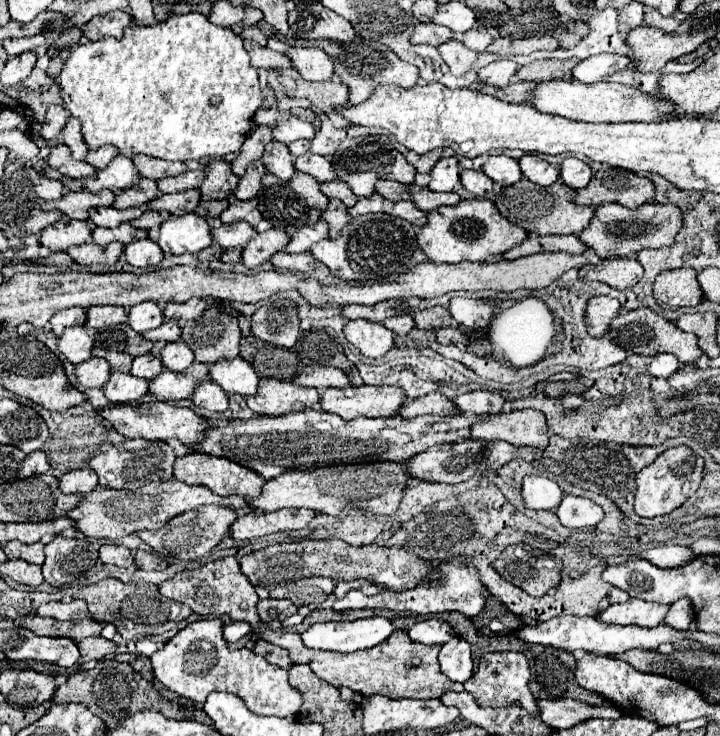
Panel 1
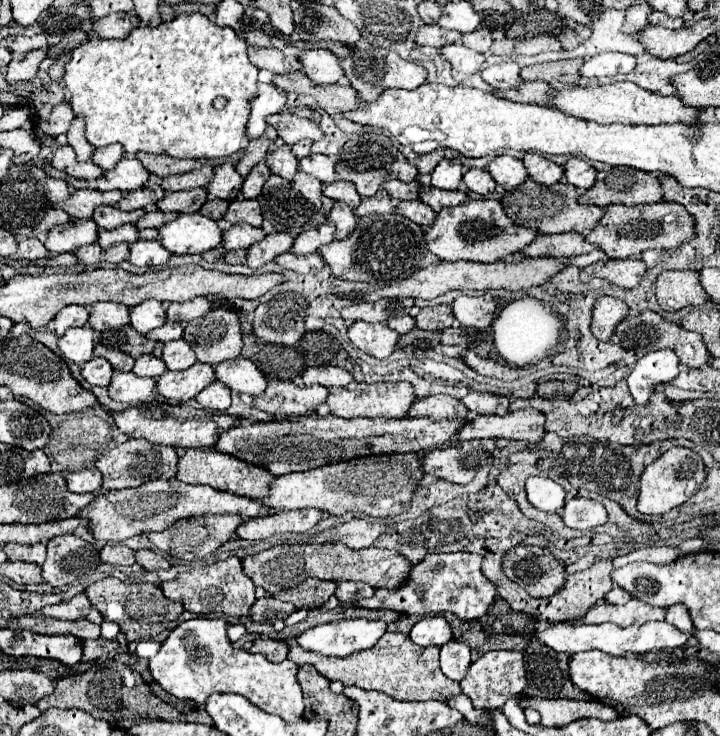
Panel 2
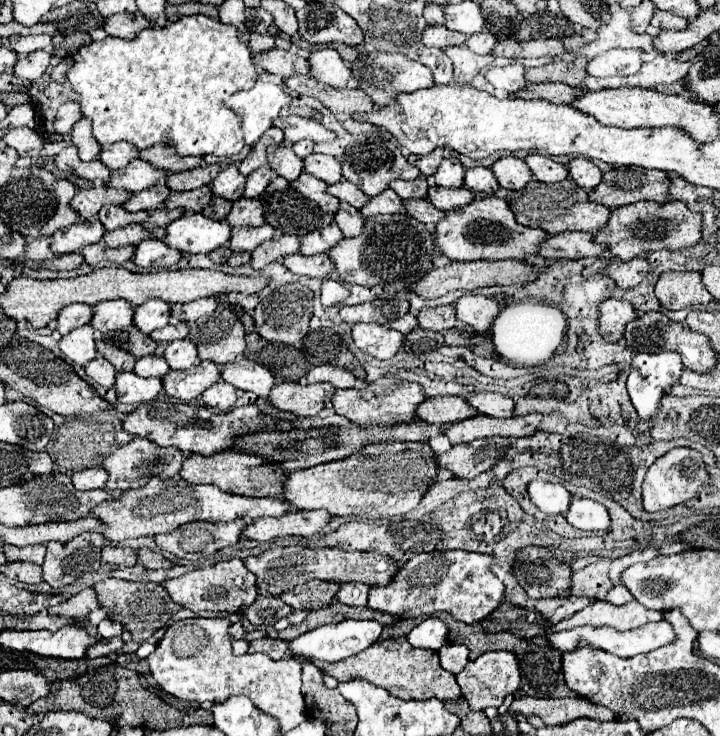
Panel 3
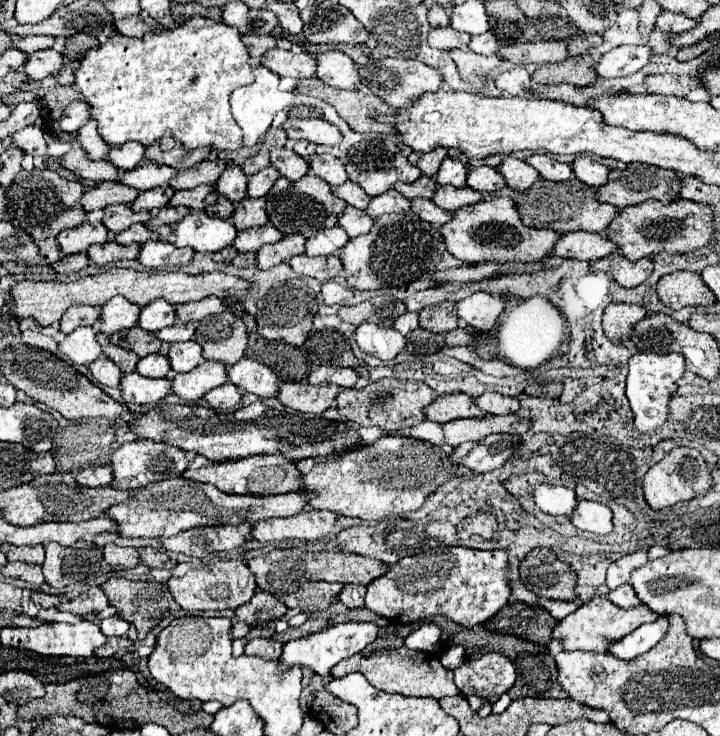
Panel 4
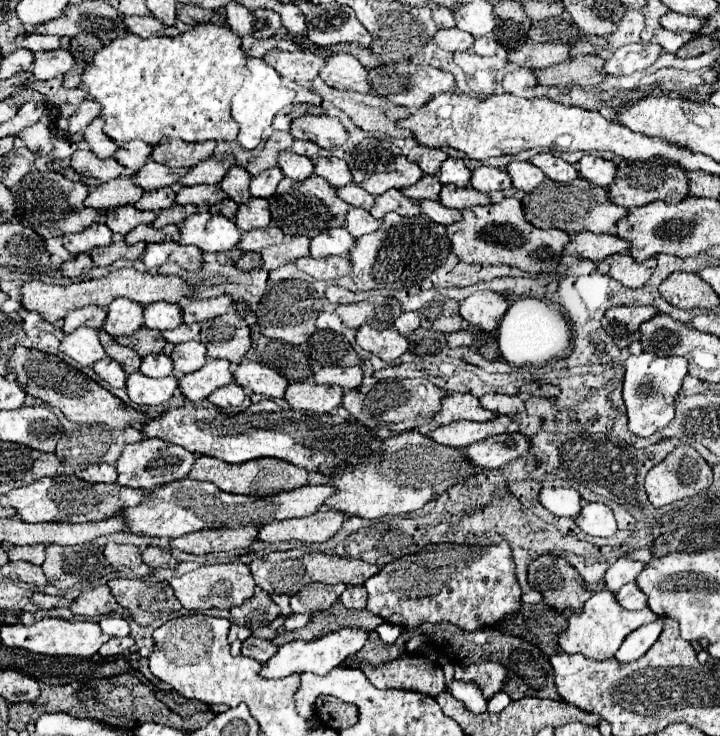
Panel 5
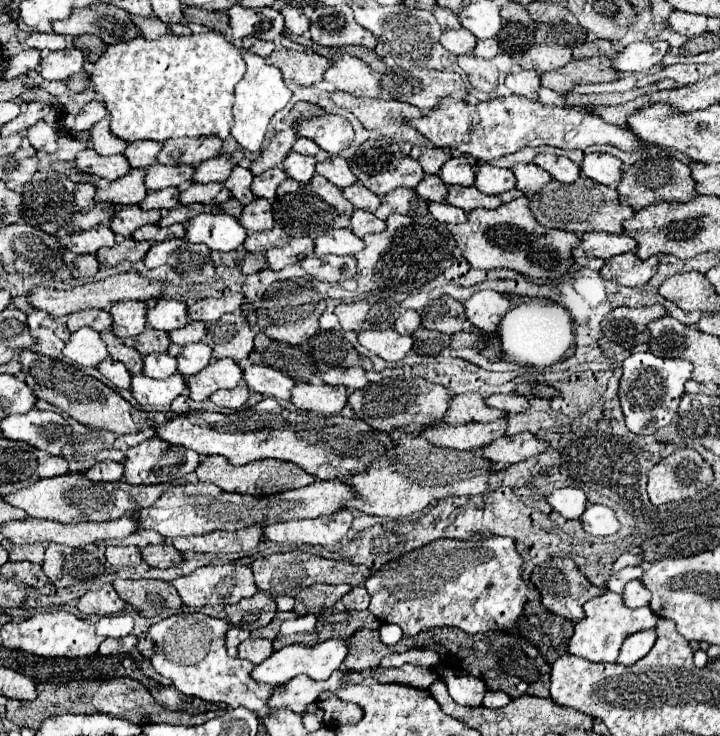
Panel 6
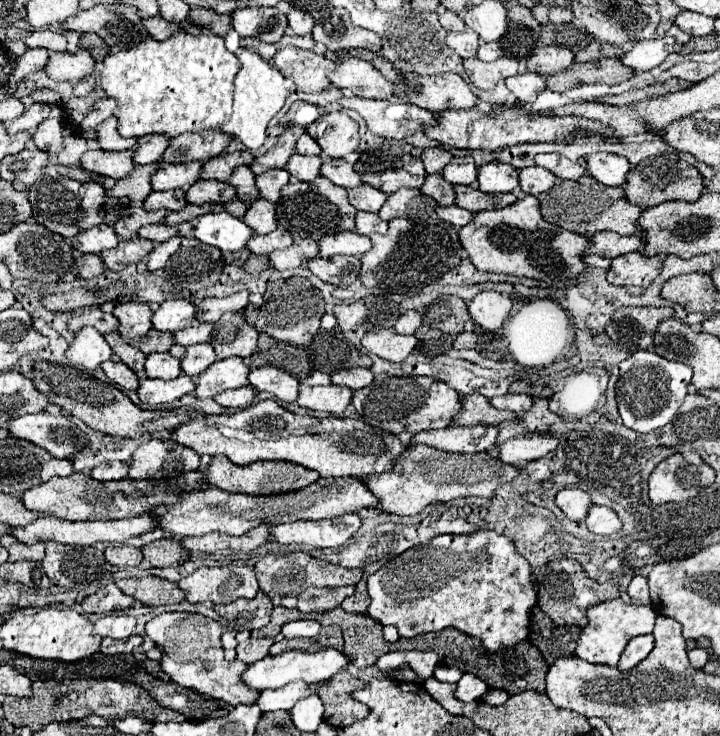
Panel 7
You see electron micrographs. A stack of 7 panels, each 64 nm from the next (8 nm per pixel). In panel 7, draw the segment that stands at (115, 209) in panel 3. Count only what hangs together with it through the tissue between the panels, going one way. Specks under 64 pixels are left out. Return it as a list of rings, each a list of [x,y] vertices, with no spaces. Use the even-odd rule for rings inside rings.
[[[130,206],[126,210],[126,214],[114,224],[114,230],[120,238],[124,240],[130,240],[138,234],[138,230],[146,224],[156,224],[156,222],[162,222],[166,216],[166,210],[154,210],[154,212],[148,212],[144,210],[142,206]]]

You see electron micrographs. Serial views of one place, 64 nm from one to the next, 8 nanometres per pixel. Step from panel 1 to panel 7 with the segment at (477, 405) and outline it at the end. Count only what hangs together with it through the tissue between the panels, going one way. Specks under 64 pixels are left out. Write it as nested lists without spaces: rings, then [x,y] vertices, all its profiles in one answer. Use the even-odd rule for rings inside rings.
[[[504,394],[504,396],[492,398],[490,402],[494,408],[510,410],[514,414],[522,414],[532,406],[532,396],[528,396],[528,394]]]

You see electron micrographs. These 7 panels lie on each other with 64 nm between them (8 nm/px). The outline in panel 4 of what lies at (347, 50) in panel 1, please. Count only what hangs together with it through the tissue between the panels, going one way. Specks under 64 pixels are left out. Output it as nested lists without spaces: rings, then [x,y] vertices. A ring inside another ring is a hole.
[[[380,58],[372,60],[366,66],[358,66],[360,82],[376,96],[380,96],[388,106],[402,108],[410,106],[412,100],[416,100],[424,92],[436,92],[442,86],[442,76],[436,68],[430,68],[422,62],[408,60],[408,58]]]

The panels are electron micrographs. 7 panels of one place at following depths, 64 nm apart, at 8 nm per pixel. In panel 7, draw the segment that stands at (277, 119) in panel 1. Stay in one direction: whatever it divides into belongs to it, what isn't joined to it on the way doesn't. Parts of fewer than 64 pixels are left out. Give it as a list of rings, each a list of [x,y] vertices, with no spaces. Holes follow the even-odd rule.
[[[344,112],[320,116],[310,126],[306,126],[304,132],[312,136],[330,158],[344,158],[352,154],[360,142],[358,124]]]

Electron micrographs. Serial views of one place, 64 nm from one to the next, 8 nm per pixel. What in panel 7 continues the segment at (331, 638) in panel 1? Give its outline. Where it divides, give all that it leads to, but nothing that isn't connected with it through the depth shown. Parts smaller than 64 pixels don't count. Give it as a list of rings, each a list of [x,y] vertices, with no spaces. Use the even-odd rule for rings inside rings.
[[[324,648],[320,652],[298,652],[298,650],[286,650],[282,654],[276,656],[266,656],[254,664],[248,666],[248,670],[242,674],[242,680],[250,686],[250,688],[258,688],[258,690],[266,690],[266,688],[282,688],[288,682],[294,680],[306,680],[306,682],[324,682],[330,680],[334,674],[338,674],[340,670],[344,670],[348,666],[346,656],[336,650],[336,648]]]

